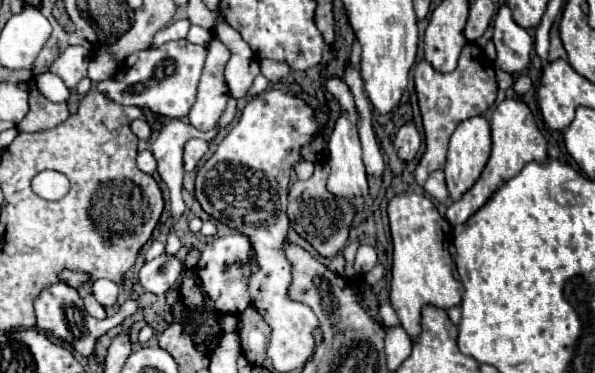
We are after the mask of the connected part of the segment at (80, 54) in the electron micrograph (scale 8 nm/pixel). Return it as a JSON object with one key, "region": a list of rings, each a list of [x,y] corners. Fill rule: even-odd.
{"region":[[[69,46],[51,66],[51,72],[57,74],[69,90],[73,90],[81,78],[87,76],[87,64],[91,60],[91,50],[83,46]]]}

